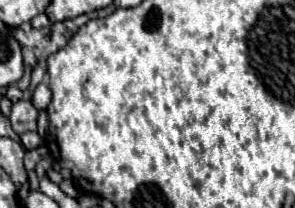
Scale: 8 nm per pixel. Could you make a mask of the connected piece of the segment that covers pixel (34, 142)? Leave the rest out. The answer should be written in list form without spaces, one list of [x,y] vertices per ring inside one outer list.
[[[36,131],[26,132],[20,136],[22,145],[26,149],[34,149],[42,143],[42,138]]]

